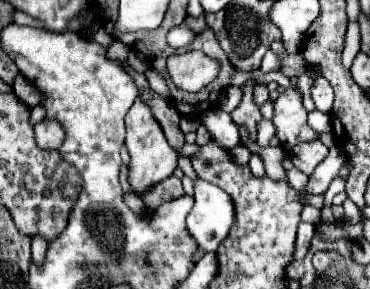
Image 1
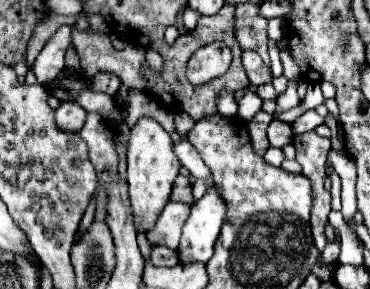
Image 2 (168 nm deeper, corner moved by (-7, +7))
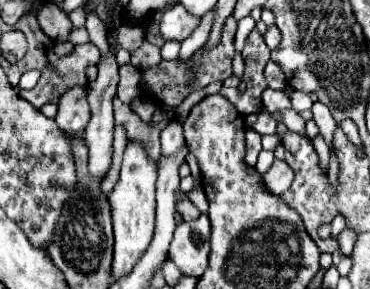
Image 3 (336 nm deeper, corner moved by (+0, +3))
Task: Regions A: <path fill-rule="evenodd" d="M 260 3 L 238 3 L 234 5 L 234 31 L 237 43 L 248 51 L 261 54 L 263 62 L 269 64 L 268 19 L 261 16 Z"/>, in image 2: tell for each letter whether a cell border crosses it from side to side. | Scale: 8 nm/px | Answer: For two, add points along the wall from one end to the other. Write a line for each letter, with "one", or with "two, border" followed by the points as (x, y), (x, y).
A: one

